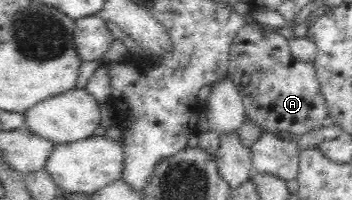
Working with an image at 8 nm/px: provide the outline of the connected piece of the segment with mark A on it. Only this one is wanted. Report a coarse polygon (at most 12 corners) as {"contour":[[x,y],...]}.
{"contour":[[256,22],[227,72],[248,120],[298,138],[329,123],[313,63]]}

